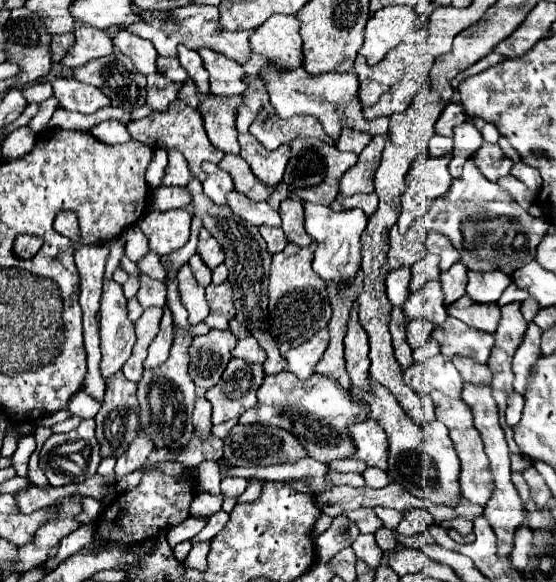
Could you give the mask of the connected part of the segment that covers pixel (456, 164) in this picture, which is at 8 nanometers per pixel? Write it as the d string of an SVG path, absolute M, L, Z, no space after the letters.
M463 122L455 128L455 150L451 154L451 164L449 164L449 172L453 178L461 178L463 172L463 164L473 156L473 152L477 148L481 148L483 144L483 136L481 132L473 126L473 122Z

